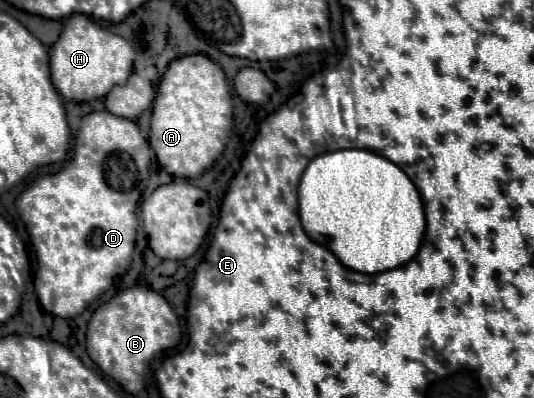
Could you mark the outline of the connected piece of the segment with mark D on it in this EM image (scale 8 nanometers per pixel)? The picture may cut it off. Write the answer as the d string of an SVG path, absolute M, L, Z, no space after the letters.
M108 110L90 112L80 122L74 158L66 164L66 168L38 178L36 184L18 196L16 208L26 224L38 258L34 288L46 312L60 318L74 318L82 314L92 300L112 286L114 276L122 276L128 270L136 240L136 206L148 182L150 158L152 150L140 134L136 122L114 116Z

